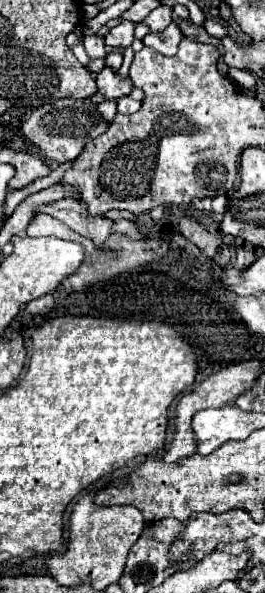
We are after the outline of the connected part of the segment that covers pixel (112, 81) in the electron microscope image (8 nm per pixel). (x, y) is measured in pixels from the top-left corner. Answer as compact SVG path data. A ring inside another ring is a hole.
M103 68L96 77L97 94L91 96L93 102L105 102L105 100L119 100L123 96L127 96L133 88L131 80L121 80L117 76L117 72Z

